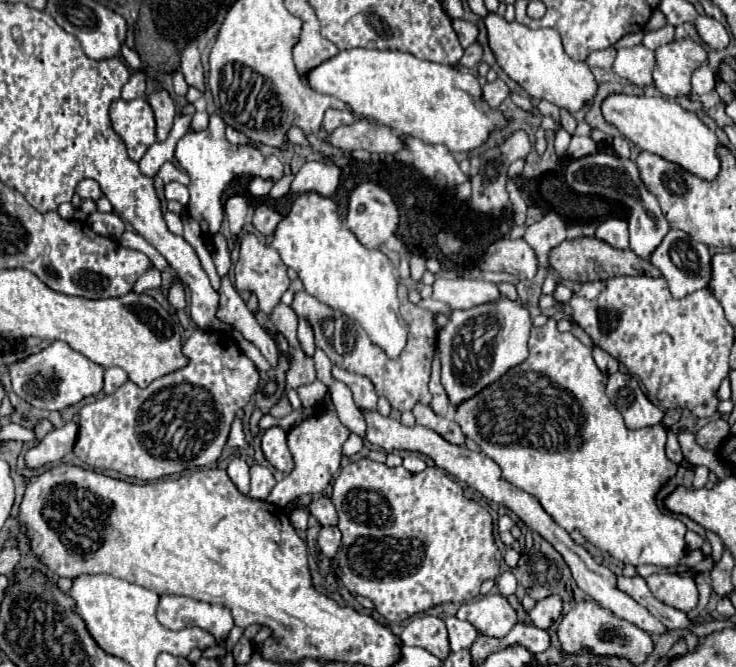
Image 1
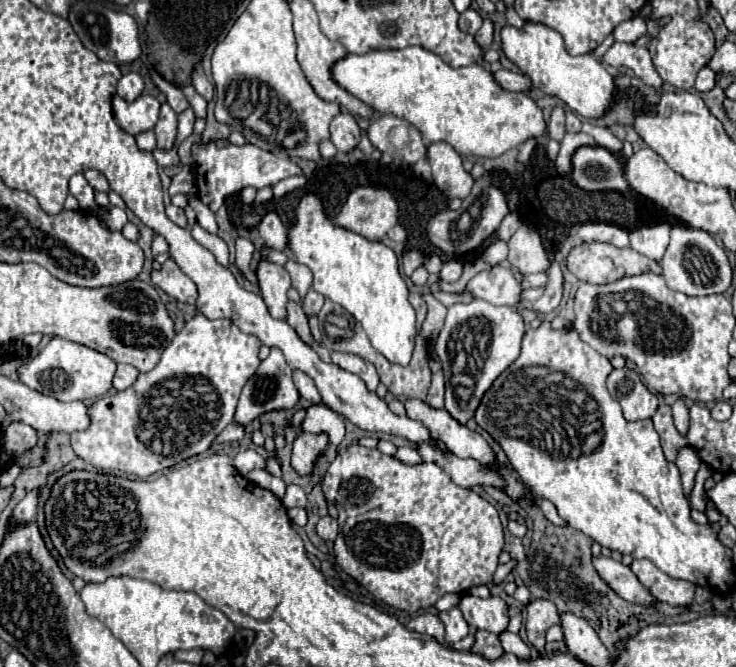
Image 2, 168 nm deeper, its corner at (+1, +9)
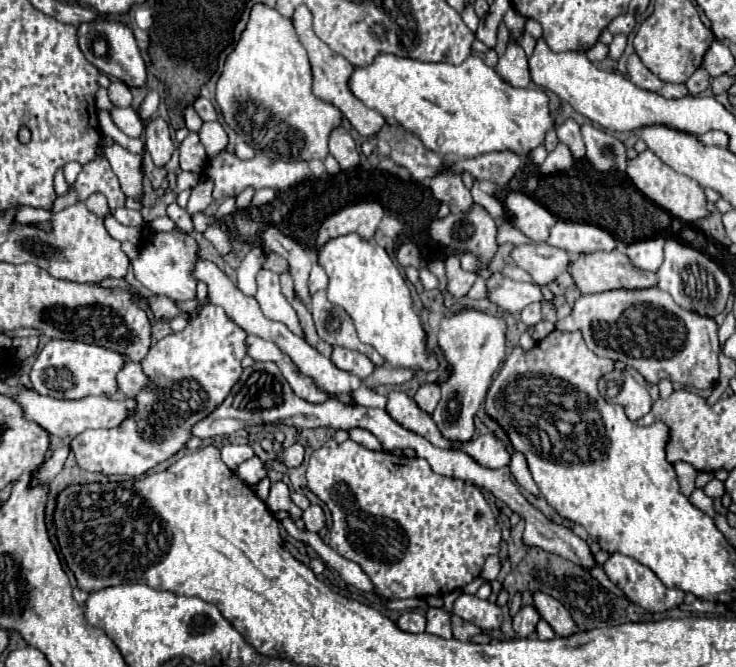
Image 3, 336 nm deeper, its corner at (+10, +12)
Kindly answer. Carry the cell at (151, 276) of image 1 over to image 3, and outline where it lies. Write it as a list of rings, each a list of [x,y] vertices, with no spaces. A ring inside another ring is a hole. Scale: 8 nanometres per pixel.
[[[164,215],[159,216],[157,220],[153,220],[153,222],[149,224],[149,228],[151,228],[151,232],[167,232],[167,230],[173,230],[175,224],[171,218]]]

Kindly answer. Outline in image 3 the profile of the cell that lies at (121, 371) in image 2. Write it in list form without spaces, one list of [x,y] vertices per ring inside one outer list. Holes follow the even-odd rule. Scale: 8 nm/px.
[[[129,360],[129,362],[123,366],[123,370],[119,372],[117,382],[119,382],[119,390],[121,390],[127,398],[135,398],[143,388],[147,388],[149,378],[145,376],[145,372],[143,372],[143,368],[141,368],[139,362]]]

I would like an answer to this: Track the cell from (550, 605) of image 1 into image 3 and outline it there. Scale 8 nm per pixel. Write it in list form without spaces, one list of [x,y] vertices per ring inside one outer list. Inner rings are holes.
[[[525,606],[521,608],[515,616],[513,616],[513,630],[521,636],[521,638],[529,638],[535,632],[535,626],[539,622],[539,612],[533,606]]]

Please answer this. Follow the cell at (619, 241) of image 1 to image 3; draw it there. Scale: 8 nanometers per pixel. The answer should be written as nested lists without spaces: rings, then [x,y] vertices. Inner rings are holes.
[[[557,222],[547,238],[547,244],[567,250],[573,256],[597,250],[613,250],[615,238],[599,226],[583,222]]]

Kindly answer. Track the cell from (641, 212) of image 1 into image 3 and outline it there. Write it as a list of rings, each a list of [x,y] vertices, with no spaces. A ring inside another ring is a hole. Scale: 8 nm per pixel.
[[[663,238],[633,242],[627,246],[627,256],[631,258],[633,266],[647,272],[657,272],[663,260]]]

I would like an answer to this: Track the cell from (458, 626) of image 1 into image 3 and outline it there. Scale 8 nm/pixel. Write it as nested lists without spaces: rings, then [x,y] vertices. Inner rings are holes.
[[[451,592],[443,598],[445,606],[443,608],[429,608],[427,610],[427,632],[429,634],[435,634],[435,636],[441,636],[441,638],[451,638],[451,620],[449,620],[449,614],[451,614],[451,606],[455,602],[455,598],[459,596],[461,592]]]

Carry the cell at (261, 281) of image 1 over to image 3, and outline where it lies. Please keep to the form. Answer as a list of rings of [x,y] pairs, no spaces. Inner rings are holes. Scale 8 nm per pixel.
[[[261,270],[257,274],[257,294],[255,294],[255,300],[259,302],[263,314],[269,318],[269,320],[277,320],[277,322],[283,322],[293,334],[305,338],[305,332],[297,320],[297,314],[293,310],[293,306],[289,304],[289,300],[281,294],[281,288],[279,288],[279,276],[273,274],[271,270]]]

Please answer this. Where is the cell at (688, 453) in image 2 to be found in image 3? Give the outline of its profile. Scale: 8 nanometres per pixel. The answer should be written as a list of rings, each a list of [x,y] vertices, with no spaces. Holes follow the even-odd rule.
[[[677,462],[677,464],[675,464],[675,472],[677,472],[677,478],[679,478],[681,492],[683,492],[685,496],[691,496],[691,492],[695,490],[695,478],[697,478],[697,470],[695,470],[691,464]]]

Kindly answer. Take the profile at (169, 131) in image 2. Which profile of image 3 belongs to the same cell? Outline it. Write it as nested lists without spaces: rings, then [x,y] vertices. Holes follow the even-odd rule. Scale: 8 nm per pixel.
[[[155,118],[155,120],[147,122],[145,150],[151,154],[155,166],[165,166],[169,162],[175,146],[169,136],[169,126],[163,118]]]

